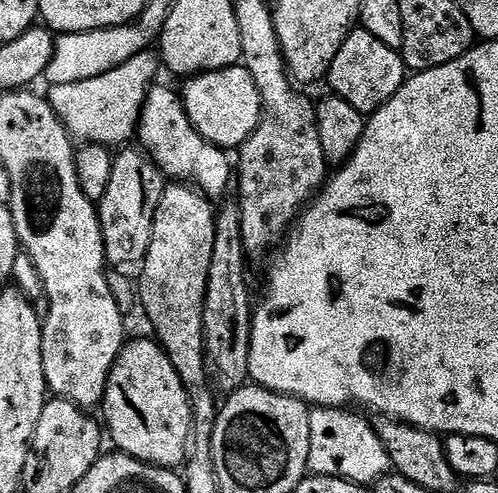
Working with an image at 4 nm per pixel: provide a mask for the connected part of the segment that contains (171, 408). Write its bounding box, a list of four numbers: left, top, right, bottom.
[103,339,192,470]

